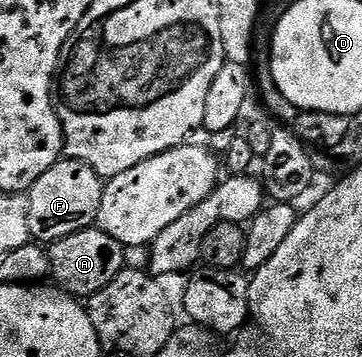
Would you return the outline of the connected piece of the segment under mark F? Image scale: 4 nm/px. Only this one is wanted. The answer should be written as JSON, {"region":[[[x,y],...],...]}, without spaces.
{"region":[[[69,157],[59,159],[28,192],[28,225],[31,240],[49,245],[72,233],[95,226],[100,213],[103,186],[102,176],[96,173],[96,169],[92,169],[92,165]]]}

